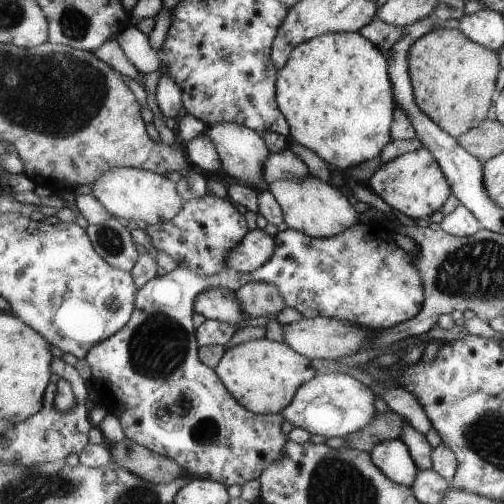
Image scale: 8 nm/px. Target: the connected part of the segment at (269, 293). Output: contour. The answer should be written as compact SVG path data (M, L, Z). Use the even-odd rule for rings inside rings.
M249 282L235 292L248 318L276 316L285 308L285 299L277 286L269 282Z

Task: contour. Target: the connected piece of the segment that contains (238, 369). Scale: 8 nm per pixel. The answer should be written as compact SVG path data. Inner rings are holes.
M266 337L227 349L216 371L237 402L247 410L261 415L281 413L293 402L301 386L318 375L312 359L297 352L287 343Z

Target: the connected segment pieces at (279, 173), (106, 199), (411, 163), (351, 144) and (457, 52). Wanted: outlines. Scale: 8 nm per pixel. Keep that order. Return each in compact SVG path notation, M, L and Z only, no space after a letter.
M291 148L271 152L265 161L264 177L267 184L279 179L301 182L309 175L309 167Z
M135 167L109 168L91 186L91 195L107 208L112 217L124 221L140 220L148 226L169 222L183 210L186 202L173 180L163 174Z
M427 147L402 154L388 163L381 163L369 178L367 186L391 208L403 212L413 220L431 216L433 212L441 210L449 196L454 194L440 162Z
M360 32L354 33L325 33L296 46L293 50L285 68L280 68L277 72L277 106L281 114L287 117L289 122L289 135L295 143L300 144L306 149L315 153L321 161L329 167L336 167L337 170L344 172L351 166L357 166L361 162L367 162L375 156L380 156L382 150L392 141L392 124L396 120L396 94L394 91L392 74L390 73L388 58L383 56L381 48L376 43L365 38Z
M441 28L415 42L409 62L416 103L443 130L459 138L490 116L502 69L497 51L467 38L459 29Z

